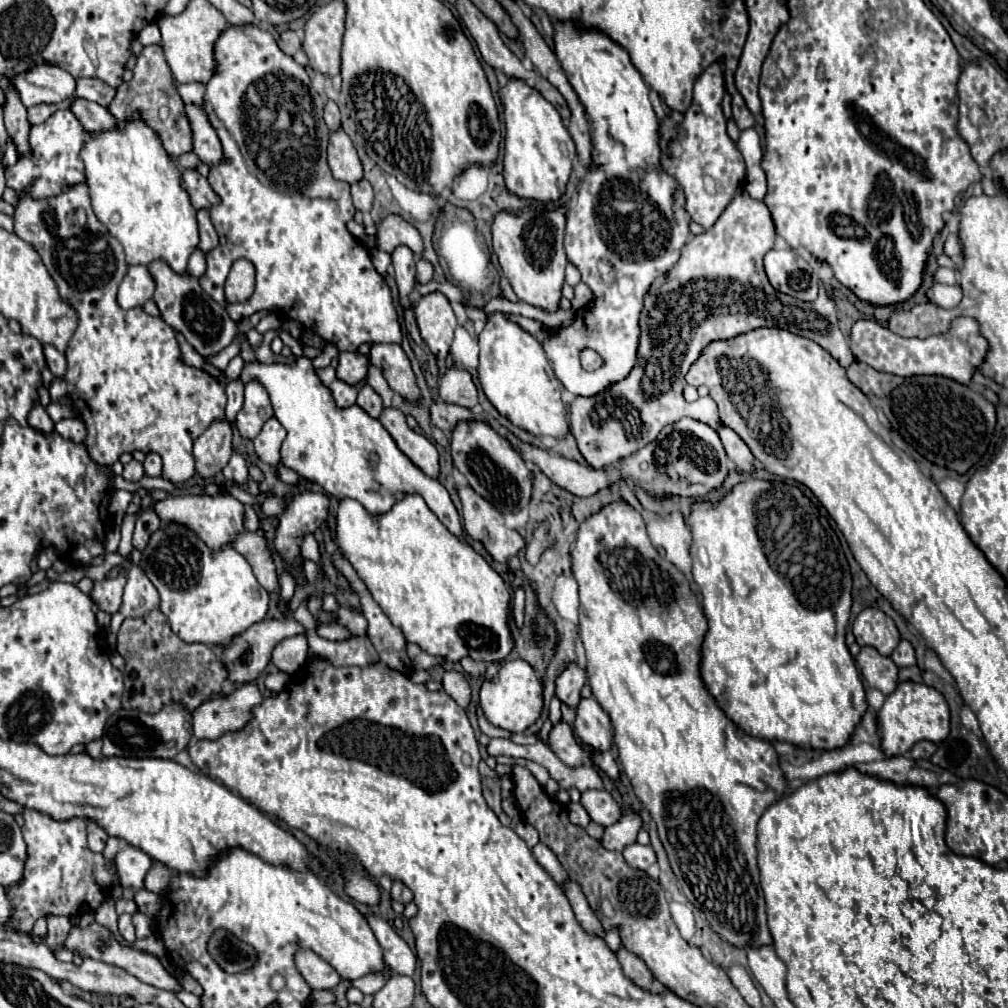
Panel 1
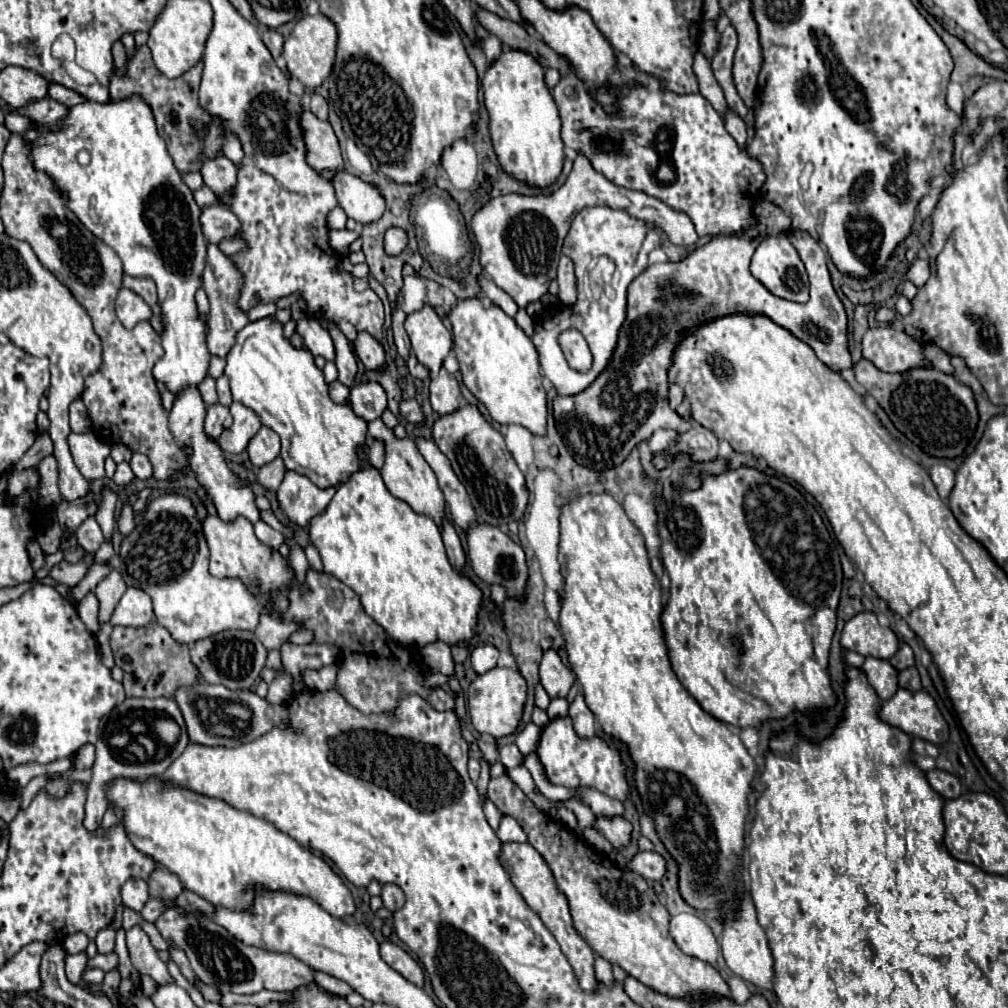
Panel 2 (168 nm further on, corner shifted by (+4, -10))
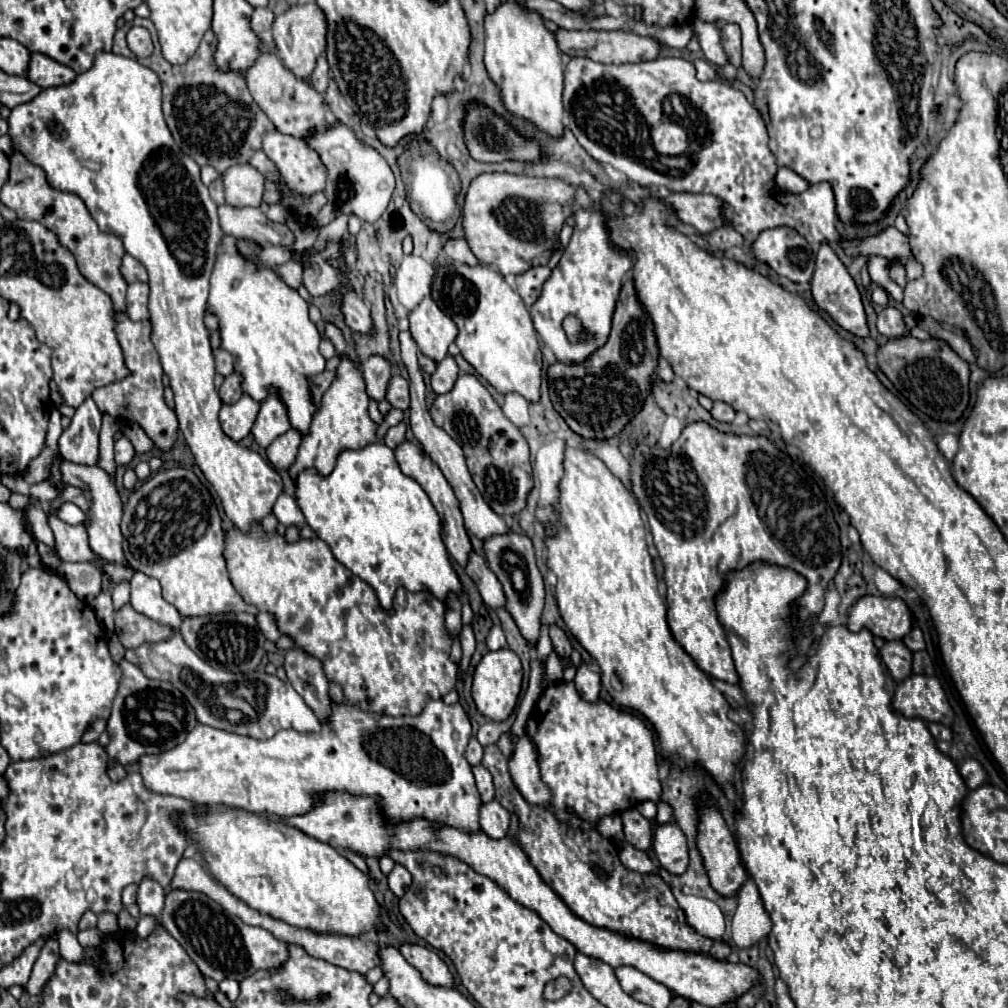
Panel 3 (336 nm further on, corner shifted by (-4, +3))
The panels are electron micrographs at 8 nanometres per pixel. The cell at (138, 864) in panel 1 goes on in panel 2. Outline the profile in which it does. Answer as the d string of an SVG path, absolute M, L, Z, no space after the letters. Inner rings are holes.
M129 879L123 885L121 895L123 895L123 905L127 905L129 909L139 913L145 907L145 903L149 901L149 887L143 879Z

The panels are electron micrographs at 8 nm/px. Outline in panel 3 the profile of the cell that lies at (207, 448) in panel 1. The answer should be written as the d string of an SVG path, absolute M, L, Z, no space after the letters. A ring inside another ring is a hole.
M233 372L231 376L225 378L223 386L219 388L219 396L221 396L221 402L223 404L233 404L241 398L243 390L241 390L241 376L237 372Z

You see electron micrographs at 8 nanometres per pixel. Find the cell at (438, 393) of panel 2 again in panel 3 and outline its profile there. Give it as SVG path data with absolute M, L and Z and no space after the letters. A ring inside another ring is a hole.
M447 356L443 362L437 364L435 374L431 376L431 388L435 394L447 394L459 378L459 366L453 356Z

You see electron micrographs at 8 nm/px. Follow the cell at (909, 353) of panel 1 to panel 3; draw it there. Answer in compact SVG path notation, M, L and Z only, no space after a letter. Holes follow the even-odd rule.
M885 306L879 312L877 330L887 338L901 338L901 336L909 334L909 330L905 326L905 320L903 320L903 314L897 308L891 308L891 306Z

